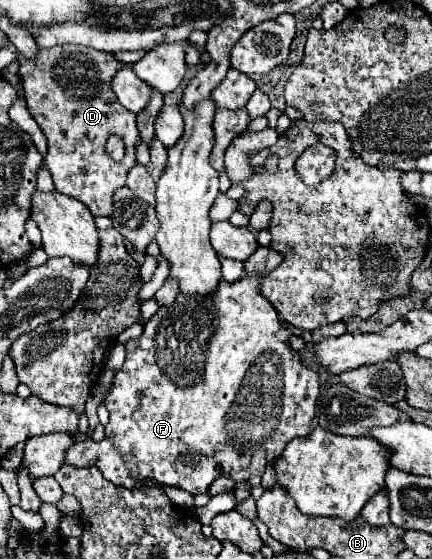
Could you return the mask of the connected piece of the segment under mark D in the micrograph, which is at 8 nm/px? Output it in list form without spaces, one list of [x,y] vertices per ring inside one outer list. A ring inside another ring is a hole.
[[[57,45],[51,49],[39,49],[39,57],[35,61],[25,59],[23,55],[19,55],[17,59],[21,61],[19,75],[23,79],[23,89],[25,89],[29,111],[47,137],[45,167],[53,175],[55,189],[63,195],[75,197],[81,203],[85,203],[95,217],[111,215],[113,213],[113,191],[125,185],[127,171],[135,165],[135,141],[141,139],[137,125],[135,125],[135,113],[125,109],[117,101],[115,93],[111,91],[111,77],[123,65],[115,61],[113,53],[83,49],[79,45]],[[111,135],[119,135],[125,141],[123,161],[113,161],[105,151],[107,139]]]

